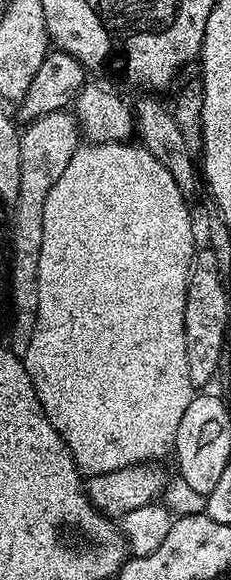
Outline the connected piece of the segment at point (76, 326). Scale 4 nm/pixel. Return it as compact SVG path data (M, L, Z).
M124 141L122 143L84 142L73 153L73 157L69 157L69 166L66 167L65 173L61 173L57 185L53 185L53 189L49 189L49 197L45 197L45 217L43 218L43 232L41 233L41 257L37 265L35 332L33 333L33 341L29 341L29 349L21 358L29 377L33 381L33 389L41 401L41 409L45 409L45 417L49 417L53 429L57 429L57 433L61 433L61 437L65 441L67 448L71 450L73 461L79 466L80 472L87 475L100 475L101 473L109 473L113 469L125 469L138 463L162 460L162 455L166 451L168 454L174 448L177 425L181 425L181 416L185 414L185 409L189 409L189 401L197 393L197 388L189 381L189 361L185 358L187 352L187 342L185 341L185 297L187 296L187 282L191 272L191 259L195 256L197 250L195 231L191 228L191 211L187 207L190 207L188 200L183 198L181 189L177 189L177 181L173 181L173 173L169 173L169 169L165 169L165 165L161 165L161 161L157 161L157 157L153 157L153 153L149 153L135 141Z

